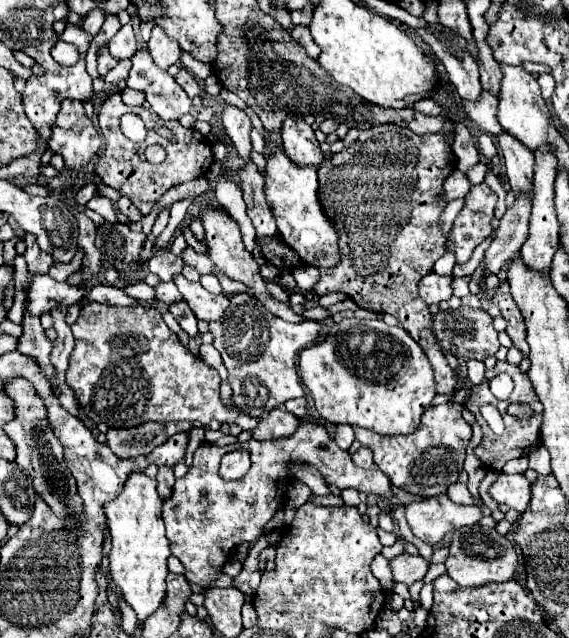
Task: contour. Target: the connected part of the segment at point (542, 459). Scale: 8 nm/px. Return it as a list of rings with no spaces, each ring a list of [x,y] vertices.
[[[540,446],[536,452],[530,454],[530,468],[536,470],[538,474],[544,474],[544,476],[552,474],[552,470],[550,470],[550,454],[548,454],[548,450],[544,446]]]

